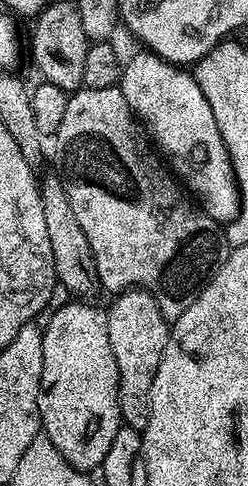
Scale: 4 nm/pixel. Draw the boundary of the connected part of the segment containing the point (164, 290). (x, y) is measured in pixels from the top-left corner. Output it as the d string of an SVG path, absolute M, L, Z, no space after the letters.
M120 85L112 86L111 88L82 88L74 90L69 94L69 99L67 100L63 124L59 124L55 135L55 141L57 141L57 166L55 166L55 170L56 173L61 175L61 183L67 192L67 200L71 200L71 209L74 210L75 216L79 219L79 225L83 228L83 233L87 235L87 244L91 244L91 252L95 256L95 268L97 269L97 281L100 289L102 291L113 290L112 292L132 290L134 288L146 290L151 296L155 296L163 316L172 320L183 316L183 312L187 312L187 308L191 308L191 304L195 304L199 292L203 292L203 288L209 283L209 279L212 278L214 272L224 264L227 253L227 234L223 229L222 223L215 221L211 216L207 216L204 210L194 205L187 197L186 191L179 185L178 179L162 163L161 167L149 155L150 147L148 145L146 145L147 147L141 146L140 140L137 139L137 130L139 131L139 126L135 121L133 109L127 104Z

